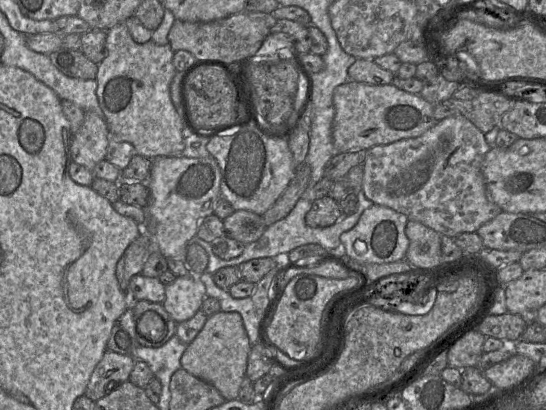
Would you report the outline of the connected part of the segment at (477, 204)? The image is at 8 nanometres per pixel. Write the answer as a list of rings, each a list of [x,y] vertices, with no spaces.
[[[463,116],[447,117],[438,121],[416,138],[399,140],[387,145],[376,145],[365,151],[361,189],[373,204],[386,206],[423,225],[441,236],[455,237],[462,233],[477,232],[502,210],[486,195],[482,162],[491,149],[485,134]]]

